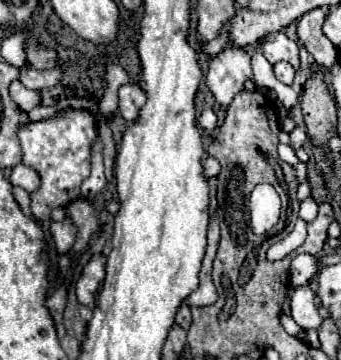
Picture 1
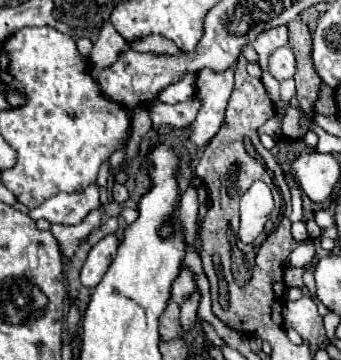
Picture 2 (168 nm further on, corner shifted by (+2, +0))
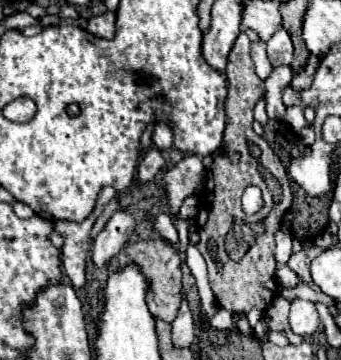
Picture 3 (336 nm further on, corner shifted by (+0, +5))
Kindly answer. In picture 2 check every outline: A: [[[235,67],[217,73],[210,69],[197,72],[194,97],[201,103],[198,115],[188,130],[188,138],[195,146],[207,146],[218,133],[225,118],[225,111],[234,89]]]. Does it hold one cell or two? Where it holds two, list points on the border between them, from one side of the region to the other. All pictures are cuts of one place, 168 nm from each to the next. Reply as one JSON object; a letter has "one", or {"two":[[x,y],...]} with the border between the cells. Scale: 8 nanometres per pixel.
{"A":"one"}

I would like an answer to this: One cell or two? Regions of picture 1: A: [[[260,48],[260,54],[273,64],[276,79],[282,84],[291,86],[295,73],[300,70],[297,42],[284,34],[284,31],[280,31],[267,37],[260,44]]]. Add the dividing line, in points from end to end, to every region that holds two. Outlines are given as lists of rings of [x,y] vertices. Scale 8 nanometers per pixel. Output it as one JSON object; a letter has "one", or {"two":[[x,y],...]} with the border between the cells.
{"A":{"two":[[272,63],[285,60],[296,71]]}}

